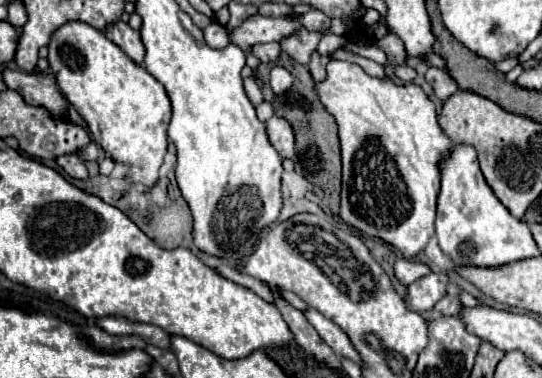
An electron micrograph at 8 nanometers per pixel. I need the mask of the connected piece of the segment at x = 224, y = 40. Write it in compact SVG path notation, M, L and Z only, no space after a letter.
M212 21L212 23L204 29L204 39L206 39L206 43L208 43L212 49L224 49L226 45L230 45L230 39L228 39L226 29L224 29L220 23L216 23L216 21Z

